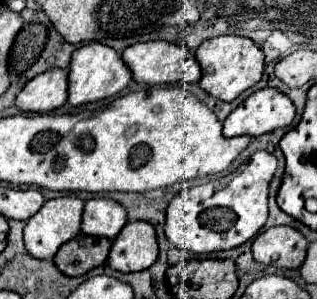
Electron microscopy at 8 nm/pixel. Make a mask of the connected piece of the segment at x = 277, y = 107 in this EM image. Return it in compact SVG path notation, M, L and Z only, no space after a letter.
M263 88L239 104L223 122L223 134L261 136L275 128L289 126L295 118L295 106L287 94L275 88Z

